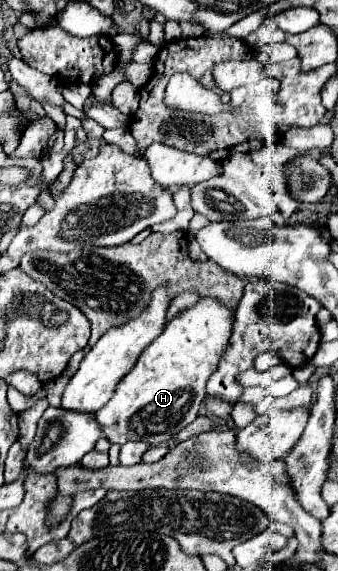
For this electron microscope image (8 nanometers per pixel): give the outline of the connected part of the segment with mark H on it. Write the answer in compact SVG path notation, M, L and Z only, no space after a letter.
M201 299L195 307L185 309L163 329L161 337L157 337L137 359L137 365L119 381L113 397L105 407L95 413L97 423L103 429L103 435L109 443L127 443L127 441L143 441L149 447L161 445L177 435L183 427L187 427L199 413L199 407L205 399L205 383L211 373L217 369L217 363L227 347L229 335L233 329L233 311L221 305L217 299Z

